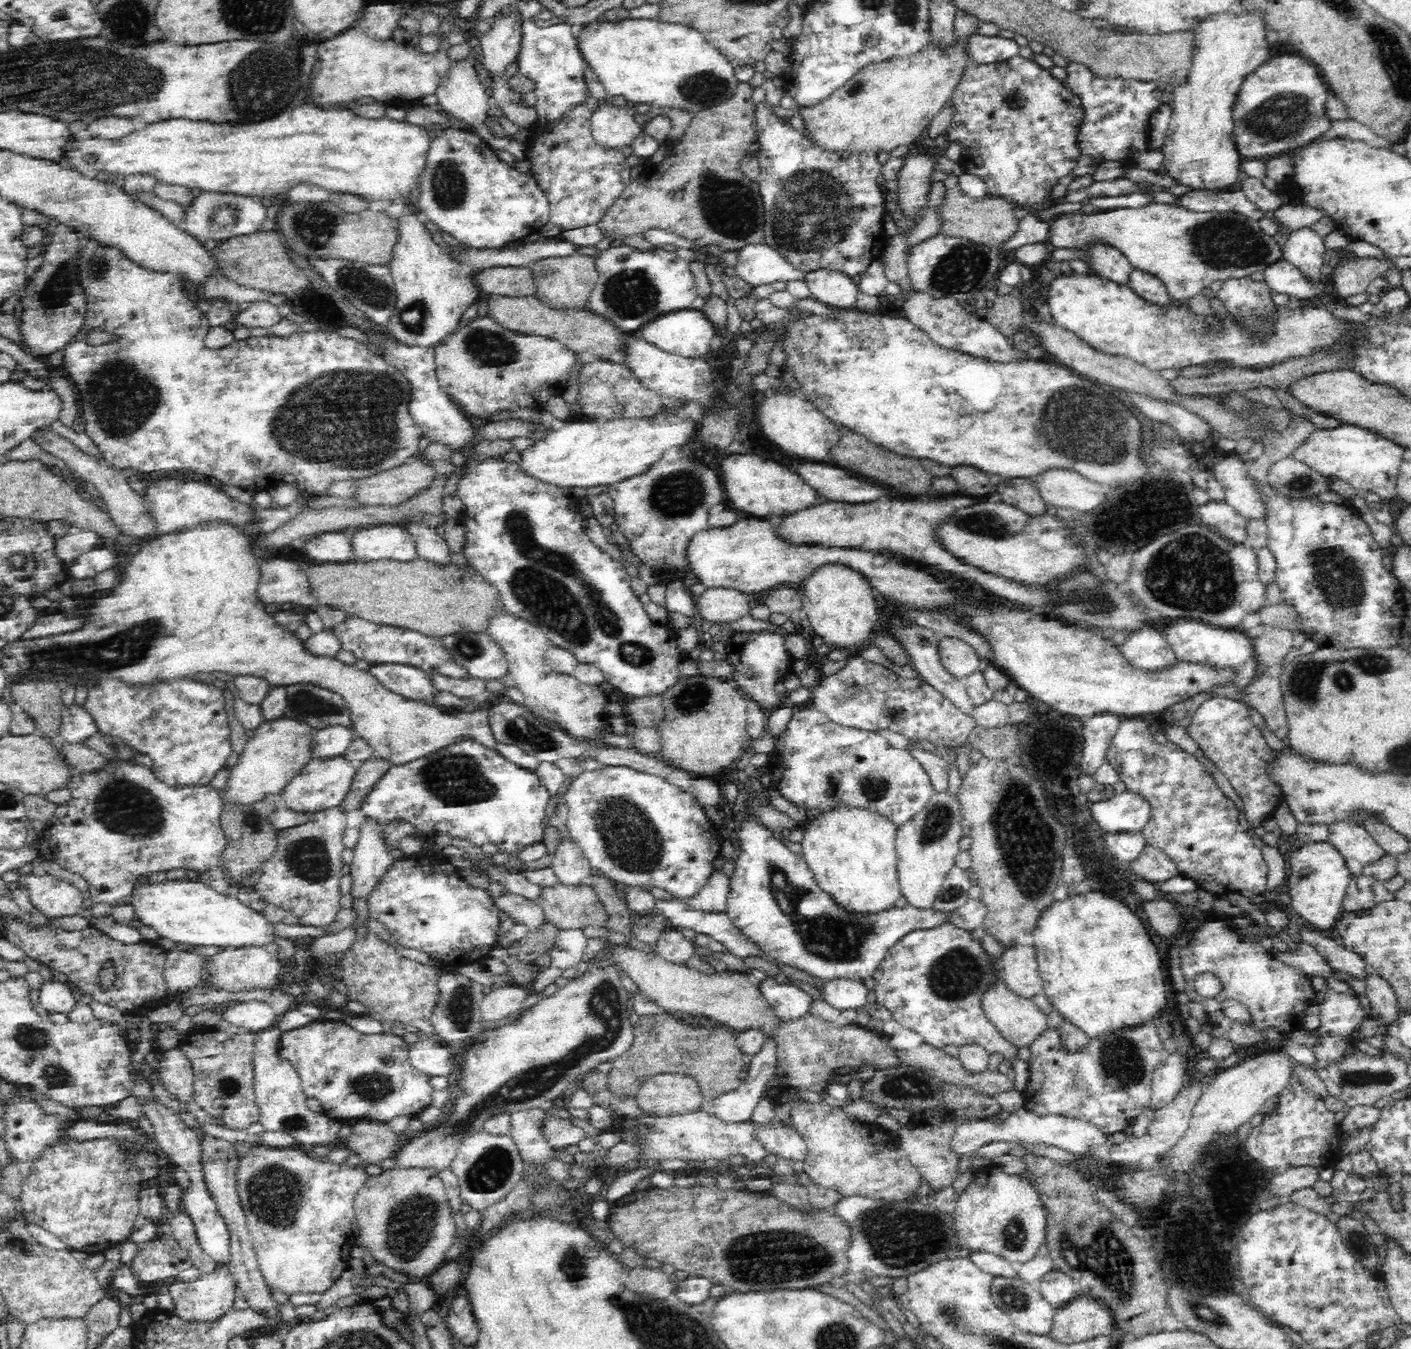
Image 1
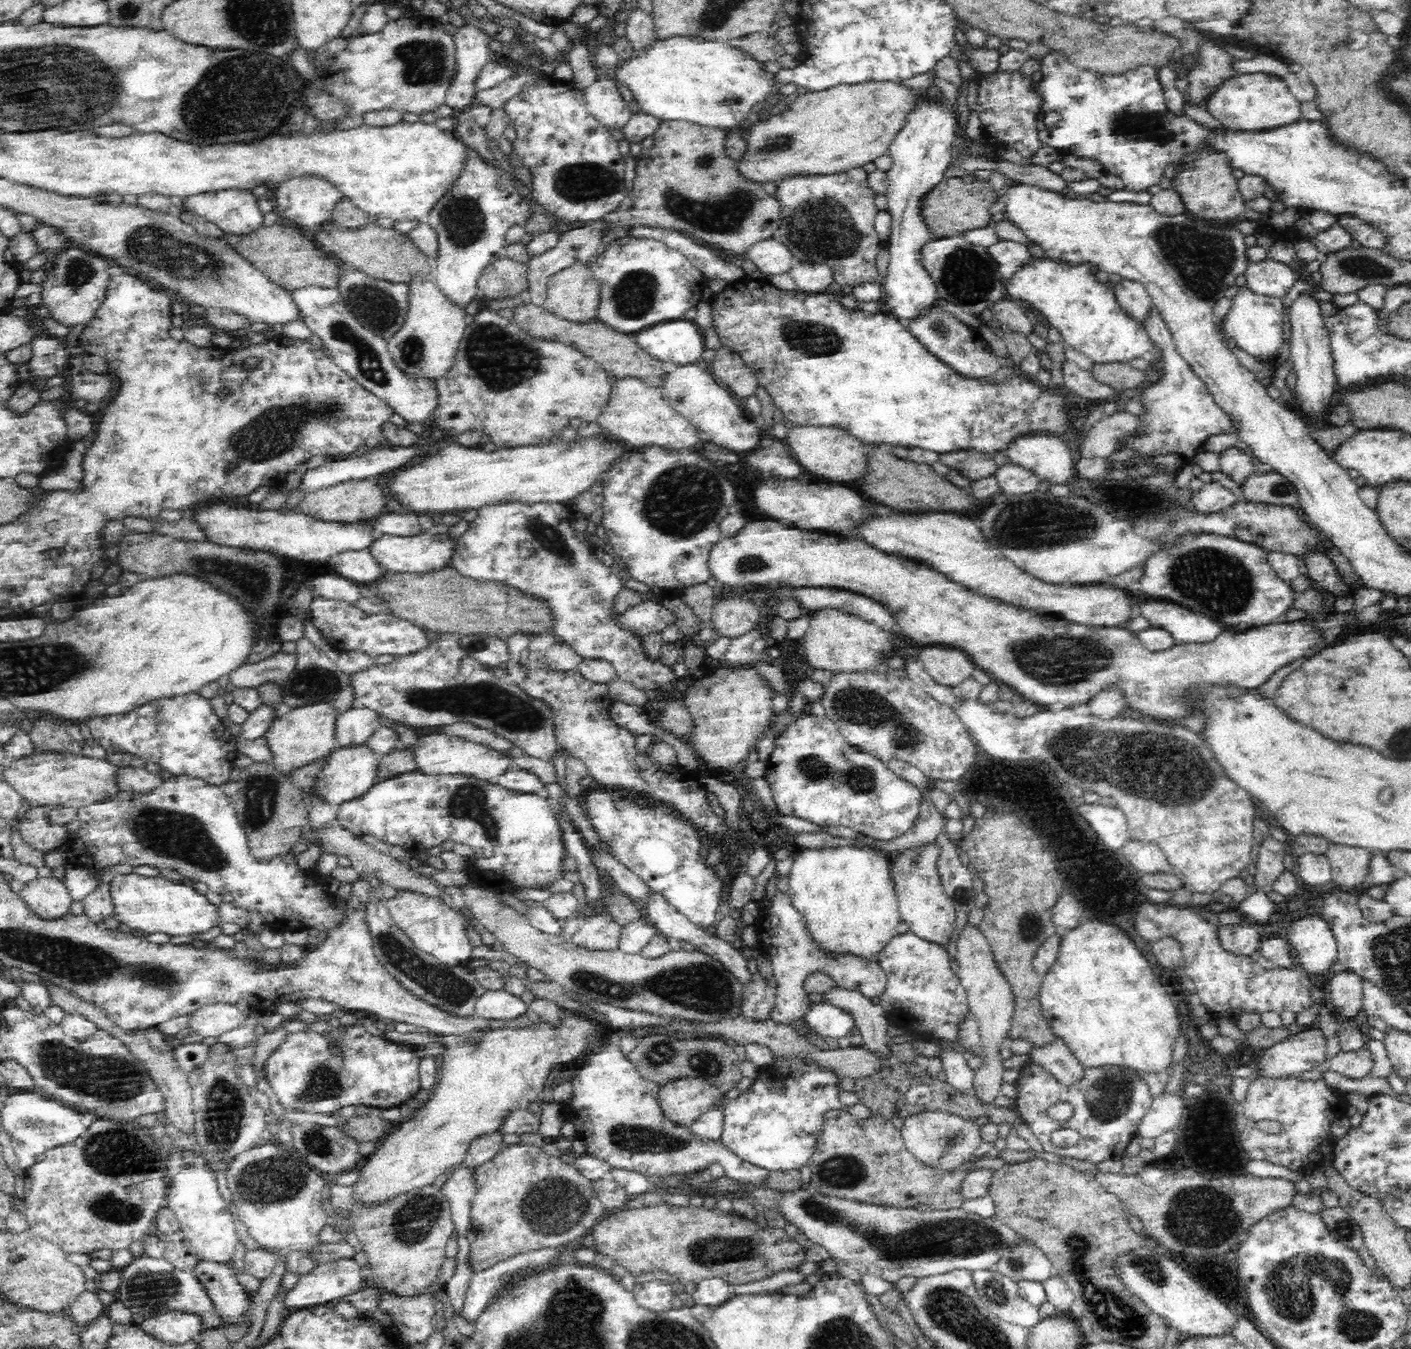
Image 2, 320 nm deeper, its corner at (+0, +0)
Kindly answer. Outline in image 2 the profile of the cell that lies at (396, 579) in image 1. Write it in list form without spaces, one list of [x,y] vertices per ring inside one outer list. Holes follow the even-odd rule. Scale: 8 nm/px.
[[[451,565],[434,569],[430,572],[423,572],[419,575],[412,573],[386,572],[371,583],[360,584],[359,590],[362,590],[364,596],[377,596],[377,598],[387,607],[388,613],[411,622],[414,626],[430,633],[431,635],[458,635],[462,637],[468,634],[488,634],[488,636],[496,636],[496,638],[500,638],[500,640],[506,640],[508,636],[512,636],[512,634],[516,634],[516,632],[542,632],[542,630],[546,630],[546,626],[550,624],[550,614],[546,612],[546,606],[542,606],[542,602],[540,602],[540,600],[530,600],[530,596],[522,596],[522,592],[518,592],[518,590],[514,590],[514,588],[506,588],[506,584],[490,584],[490,582],[482,582],[478,579],[468,578],[467,576],[460,574]]]

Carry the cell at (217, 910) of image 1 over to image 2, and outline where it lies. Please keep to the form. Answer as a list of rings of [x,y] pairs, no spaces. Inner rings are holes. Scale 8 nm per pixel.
[[[116,874],[110,882],[111,896],[115,905],[114,915],[120,923],[128,924],[142,932],[162,932],[168,936],[190,936],[202,934],[220,925],[219,906],[208,902],[208,898],[196,892],[193,886],[166,878],[145,878],[138,874]]]

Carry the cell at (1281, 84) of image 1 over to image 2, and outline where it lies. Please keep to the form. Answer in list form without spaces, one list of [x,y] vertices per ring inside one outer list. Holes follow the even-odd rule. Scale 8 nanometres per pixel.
[[[1257,72],[1238,74],[1220,84],[1220,88],[1206,100],[1205,109],[1229,130],[1262,132],[1274,130],[1302,119],[1301,100],[1294,96],[1282,77]]]

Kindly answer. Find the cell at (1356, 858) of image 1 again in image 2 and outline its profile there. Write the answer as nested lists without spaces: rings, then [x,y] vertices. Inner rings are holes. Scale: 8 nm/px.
[[[1331,843],[1325,856],[1333,869],[1334,884],[1344,890],[1359,887],[1368,876],[1371,852],[1367,848]]]

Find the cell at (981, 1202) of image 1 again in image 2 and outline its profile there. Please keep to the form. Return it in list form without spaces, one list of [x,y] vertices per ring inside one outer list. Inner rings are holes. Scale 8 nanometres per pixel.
[[[1017,1233],[1017,1236],[1017,1241],[998,1259],[996,1270],[1014,1282],[1026,1279],[1043,1283],[1048,1278],[1059,1276],[1052,1261],[1034,1241],[1022,1233]]]

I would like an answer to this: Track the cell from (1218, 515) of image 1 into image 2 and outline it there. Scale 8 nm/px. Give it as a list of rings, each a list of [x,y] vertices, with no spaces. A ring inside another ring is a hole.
[[[1215,482],[1204,484],[1200,491],[1192,492],[1192,495],[1194,510],[1202,514],[1216,514],[1238,502],[1232,492]]]

